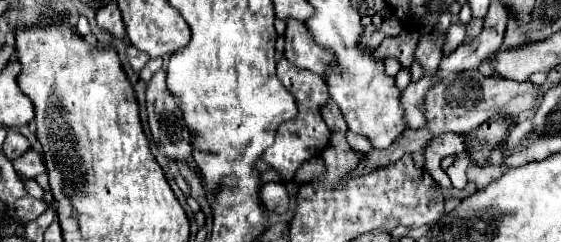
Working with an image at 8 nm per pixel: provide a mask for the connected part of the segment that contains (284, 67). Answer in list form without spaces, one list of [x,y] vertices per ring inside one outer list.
[[[286,57],[276,65],[276,69],[278,69],[278,79],[282,81],[282,85],[298,101],[298,115],[292,121],[286,121],[286,123],[280,125],[274,145],[262,153],[262,161],[268,163],[272,167],[272,171],[276,171],[280,175],[282,183],[288,183],[288,181],[294,179],[300,165],[304,161],[312,159],[316,153],[320,153],[326,147],[326,141],[330,141],[330,129],[326,127],[326,123],[322,119],[322,113],[320,113],[322,107],[330,101],[330,95],[328,95],[324,79],[320,75],[298,69]]]

